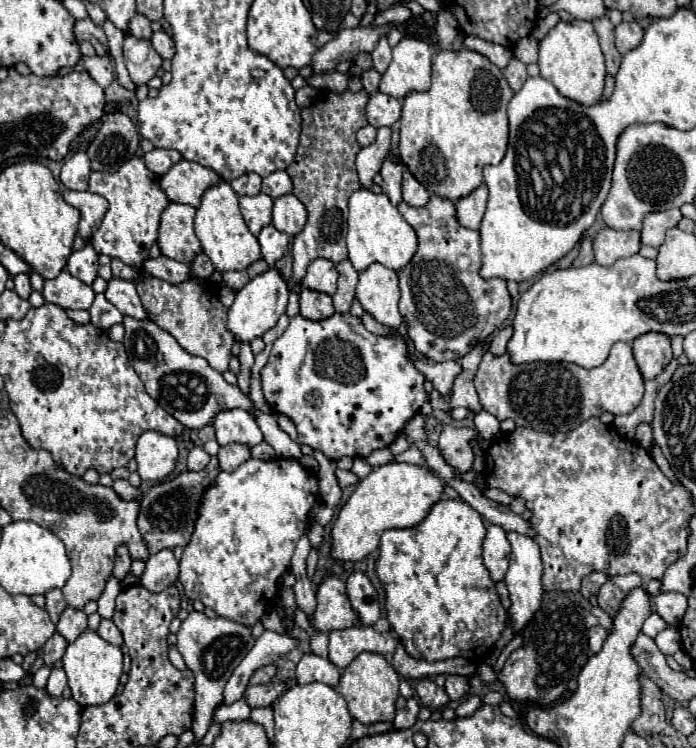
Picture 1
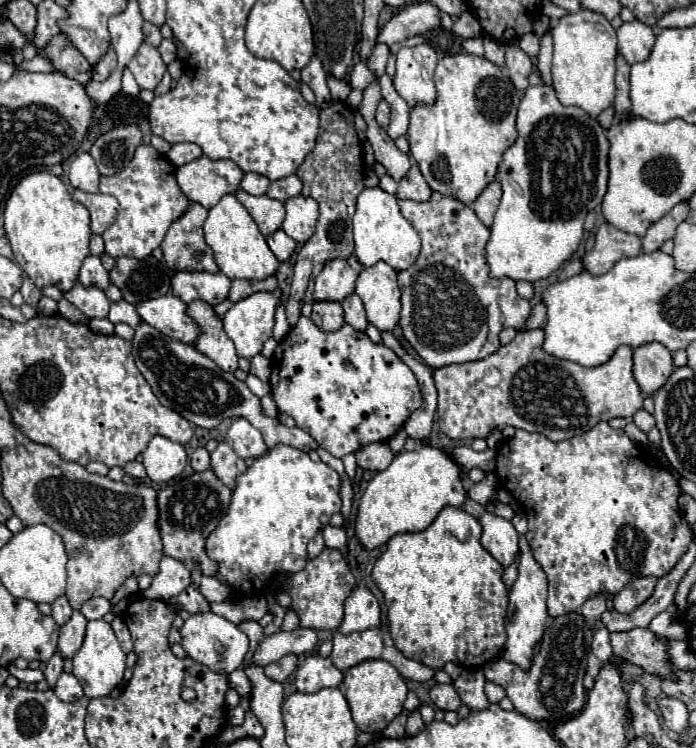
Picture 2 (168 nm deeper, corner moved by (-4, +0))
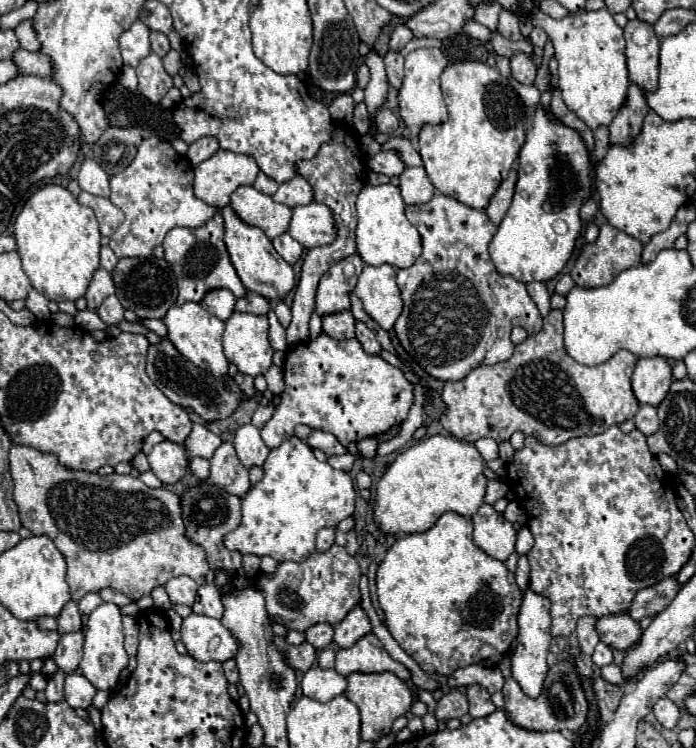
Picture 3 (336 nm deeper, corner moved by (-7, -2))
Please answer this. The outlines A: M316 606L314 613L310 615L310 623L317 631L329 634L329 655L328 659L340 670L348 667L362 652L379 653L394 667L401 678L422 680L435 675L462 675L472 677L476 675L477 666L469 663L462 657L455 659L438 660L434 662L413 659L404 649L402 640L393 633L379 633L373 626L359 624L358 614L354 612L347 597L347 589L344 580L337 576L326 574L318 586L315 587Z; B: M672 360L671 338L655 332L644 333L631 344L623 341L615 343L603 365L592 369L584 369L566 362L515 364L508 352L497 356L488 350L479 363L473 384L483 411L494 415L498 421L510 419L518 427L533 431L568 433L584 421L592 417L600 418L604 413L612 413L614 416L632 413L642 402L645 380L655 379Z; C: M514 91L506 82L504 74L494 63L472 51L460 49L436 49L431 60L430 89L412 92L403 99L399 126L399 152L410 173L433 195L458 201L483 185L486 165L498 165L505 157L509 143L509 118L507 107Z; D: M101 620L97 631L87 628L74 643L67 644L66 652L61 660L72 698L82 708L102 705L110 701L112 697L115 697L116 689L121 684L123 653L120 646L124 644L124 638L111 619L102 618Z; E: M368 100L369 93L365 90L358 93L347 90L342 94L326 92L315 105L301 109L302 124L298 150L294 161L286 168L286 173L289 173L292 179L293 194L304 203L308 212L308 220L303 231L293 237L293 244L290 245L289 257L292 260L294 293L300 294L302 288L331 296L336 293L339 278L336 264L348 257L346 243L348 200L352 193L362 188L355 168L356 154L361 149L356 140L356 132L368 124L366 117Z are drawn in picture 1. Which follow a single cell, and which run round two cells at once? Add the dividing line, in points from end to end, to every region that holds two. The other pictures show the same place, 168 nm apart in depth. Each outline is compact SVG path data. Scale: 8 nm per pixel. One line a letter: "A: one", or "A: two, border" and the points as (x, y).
A: two, border (359, 624), (343, 628), (327, 632)
B: two, border (631, 344), (637, 368), (645, 379)
C: one
D: two, border (97, 631), (103, 638), (119, 647)
E: two, border (335, 264), (325, 257), (316, 258), (307, 267), (300, 282), (303, 287)

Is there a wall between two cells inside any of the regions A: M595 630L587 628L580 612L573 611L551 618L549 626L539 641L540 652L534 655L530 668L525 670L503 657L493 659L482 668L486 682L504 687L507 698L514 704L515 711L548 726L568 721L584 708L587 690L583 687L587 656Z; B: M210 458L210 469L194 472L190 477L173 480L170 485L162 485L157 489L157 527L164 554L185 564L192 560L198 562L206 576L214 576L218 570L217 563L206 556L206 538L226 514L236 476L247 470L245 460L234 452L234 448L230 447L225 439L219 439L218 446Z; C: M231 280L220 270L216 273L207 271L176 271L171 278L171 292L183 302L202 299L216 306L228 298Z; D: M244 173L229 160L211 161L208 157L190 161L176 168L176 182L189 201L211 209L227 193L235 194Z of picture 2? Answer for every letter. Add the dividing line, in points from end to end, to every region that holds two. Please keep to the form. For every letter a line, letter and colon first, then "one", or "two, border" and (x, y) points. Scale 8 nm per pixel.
A: one
B: two, border (212, 468), (213, 472), (231, 490)
C: one
D: one

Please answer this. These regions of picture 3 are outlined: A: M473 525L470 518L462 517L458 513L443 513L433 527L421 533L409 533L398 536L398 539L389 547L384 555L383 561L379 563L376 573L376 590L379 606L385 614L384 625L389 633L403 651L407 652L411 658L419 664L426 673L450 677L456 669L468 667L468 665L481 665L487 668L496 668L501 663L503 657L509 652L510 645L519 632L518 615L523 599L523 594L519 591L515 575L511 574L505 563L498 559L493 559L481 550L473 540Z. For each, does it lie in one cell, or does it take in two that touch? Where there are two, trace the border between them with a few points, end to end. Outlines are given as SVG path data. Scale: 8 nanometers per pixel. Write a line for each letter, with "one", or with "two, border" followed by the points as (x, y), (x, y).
A: one

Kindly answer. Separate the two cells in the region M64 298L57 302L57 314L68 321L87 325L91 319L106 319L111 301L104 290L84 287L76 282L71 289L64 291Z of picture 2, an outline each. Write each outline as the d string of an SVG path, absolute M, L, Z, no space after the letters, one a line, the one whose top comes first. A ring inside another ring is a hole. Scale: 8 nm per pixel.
M76 282L71 289L64 291L64 299L82 311L89 319L106 319L111 301L107 299L104 290L94 287L84 287Z
M60 299L57 302L57 314L62 315L68 321L72 321L74 323L81 323L83 325L87 325L91 320L82 311L76 309L72 303L69 303L66 299Z

